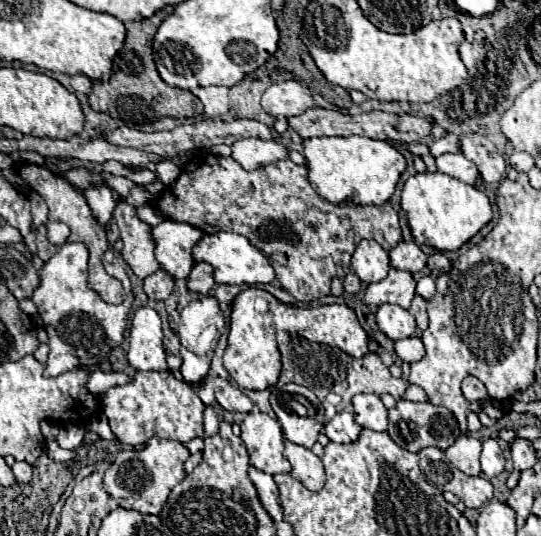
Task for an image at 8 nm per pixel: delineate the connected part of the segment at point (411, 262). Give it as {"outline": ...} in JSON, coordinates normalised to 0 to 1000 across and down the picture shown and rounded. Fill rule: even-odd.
{"outline":[[[739,451],[721,466],[721,496],[750,507],[776,507],[787,500],[787,474],[765,451]]]}

